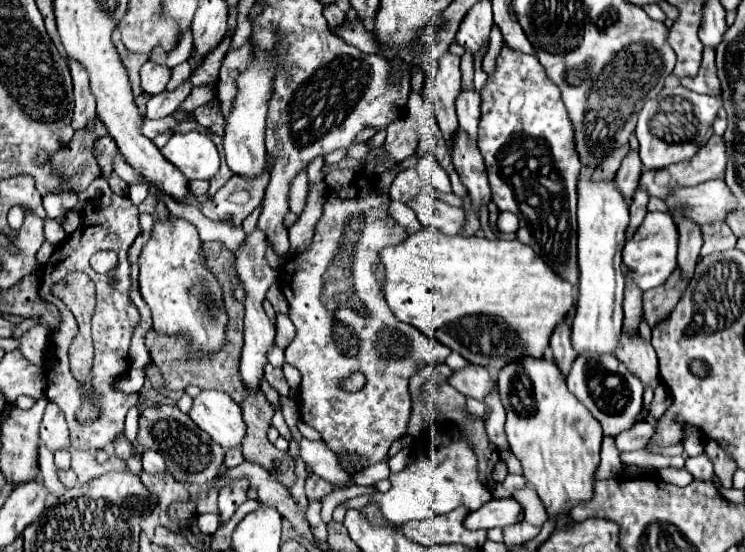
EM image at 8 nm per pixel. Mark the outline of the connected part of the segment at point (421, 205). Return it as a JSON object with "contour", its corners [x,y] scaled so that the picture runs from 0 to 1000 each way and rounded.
{"contour":[[[564,350],[545,371],[561,389],[566,408],[583,411],[583,415],[593,418],[596,426],[612,426],[623,408],[623,379],[607,375],[607,371],[585,361],[583,353]]]}

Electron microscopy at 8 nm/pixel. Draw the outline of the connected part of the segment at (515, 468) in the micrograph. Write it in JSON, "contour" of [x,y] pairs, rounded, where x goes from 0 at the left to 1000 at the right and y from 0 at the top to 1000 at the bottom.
{"contour":[[[660,712],[652,719],[655,726],[650,726],[655,734],[655,748],[652,748],[652,784],[655,784],[655,795],[658,803],[666,806],[668,821],[671,821],[671,832],[679,839],[682,853],[685,857],[695,857],[701,861],[701,846],[698,846],[698,835],[687,824],[687,813],[679,799],[679,784],[677,784],[677,766],[679,766],[679,745],[671,730],[671,719],[668,712]]]}

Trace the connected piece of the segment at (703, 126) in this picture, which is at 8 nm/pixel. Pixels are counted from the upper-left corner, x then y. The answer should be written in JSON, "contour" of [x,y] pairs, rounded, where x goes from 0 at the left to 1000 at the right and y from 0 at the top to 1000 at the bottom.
{"contour":[[[915,154],[891,158],[878,179],[867,183],[856,212],[854,248],[859,255],[859,288],[867,310],[891,306],[905,295],[926,292],[940,266],[958,245],[956,223],[969,197],[969,172],[940,172]]]}

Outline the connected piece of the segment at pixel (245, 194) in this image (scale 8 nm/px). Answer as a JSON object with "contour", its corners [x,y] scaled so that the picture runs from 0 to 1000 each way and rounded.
{"contour":[[[360,292],[352,321],[330,328],[314,317],[287,357],[274,364],[271,386],[285,400],[301,400],[306,408],[325,408],[325,400],[349,371],[354,342],[360,335]]]}

